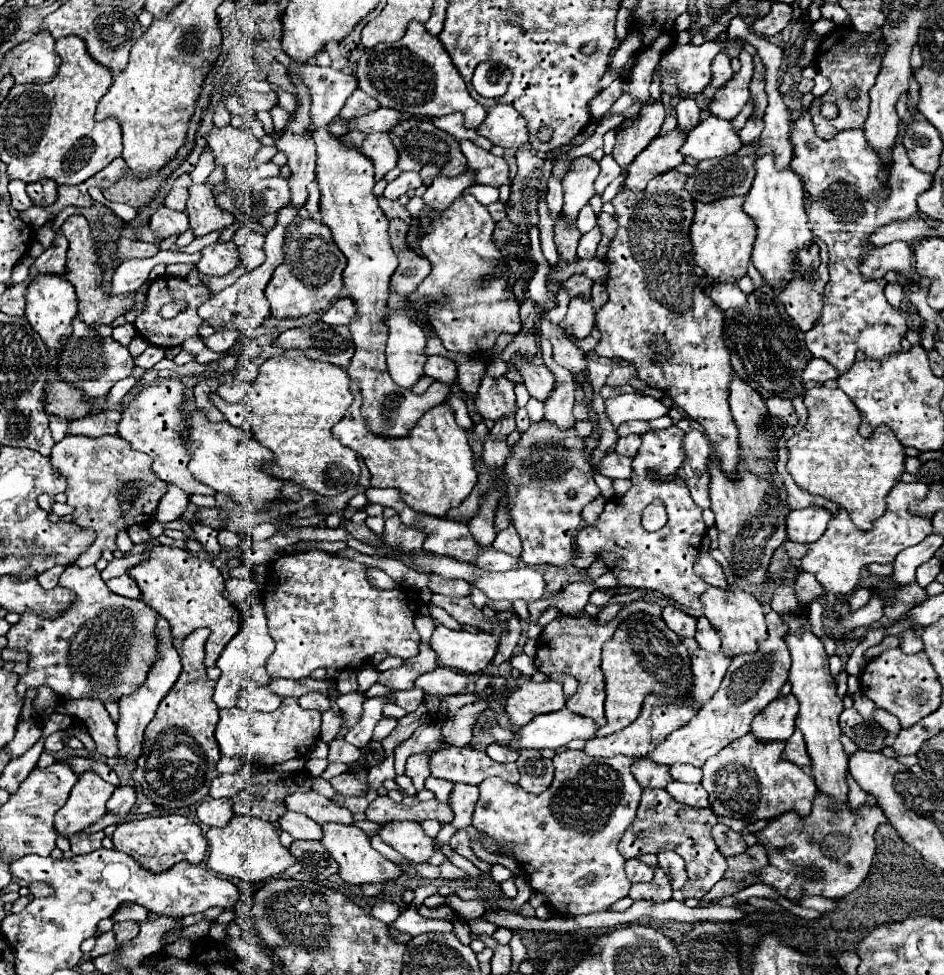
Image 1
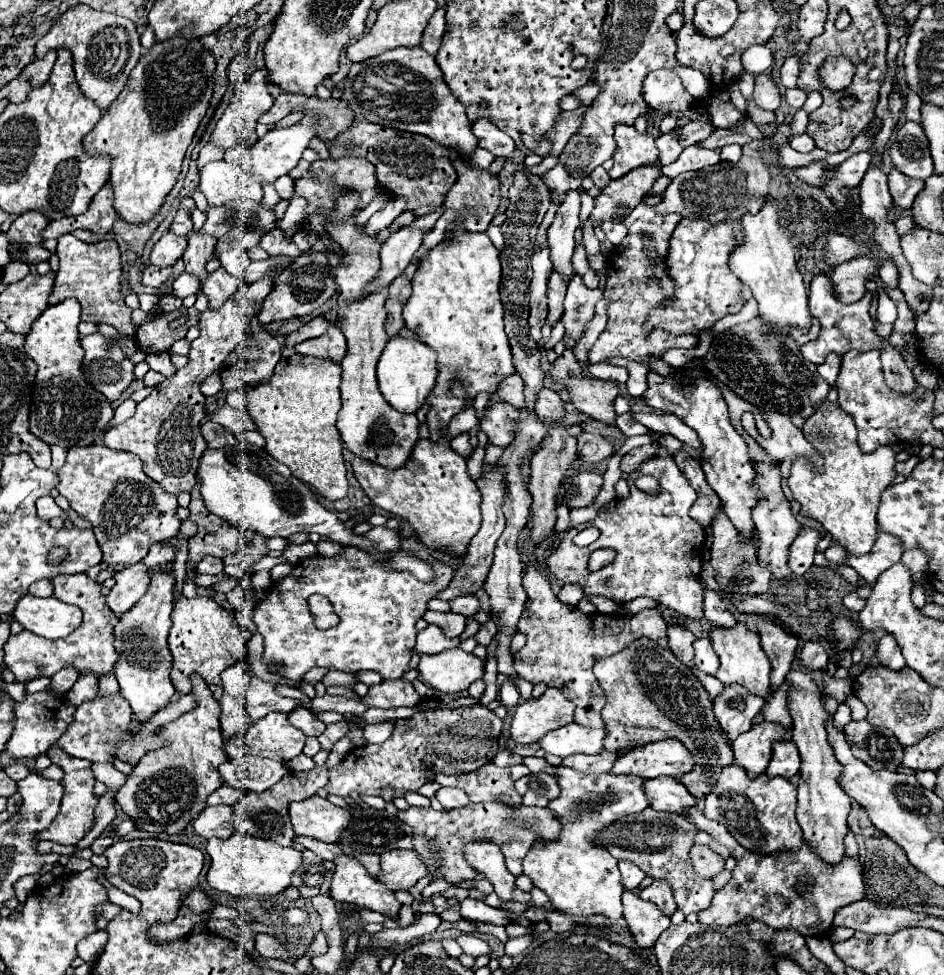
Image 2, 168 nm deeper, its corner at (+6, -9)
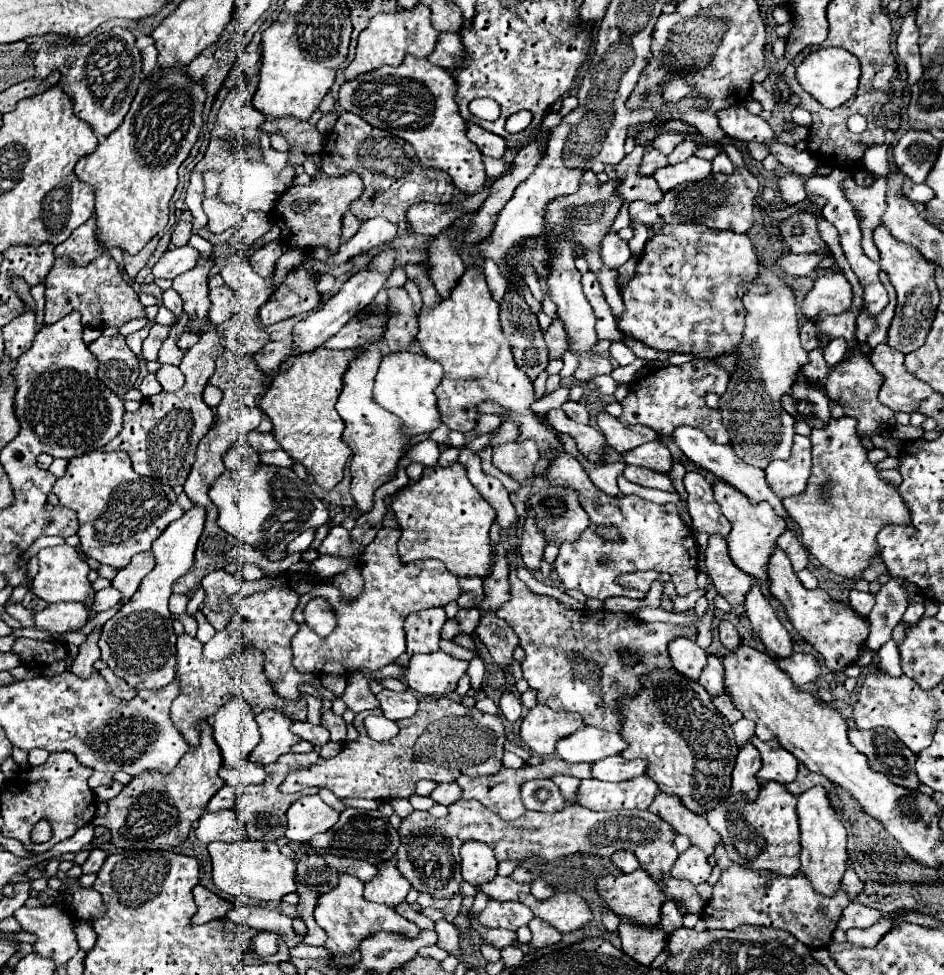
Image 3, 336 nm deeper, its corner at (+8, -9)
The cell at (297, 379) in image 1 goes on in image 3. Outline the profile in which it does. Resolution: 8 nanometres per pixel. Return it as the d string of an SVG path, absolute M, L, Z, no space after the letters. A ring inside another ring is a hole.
M317 348L317 352L309 352L309 356L291 356L259 404L271 418L273 436L281 448L295 462L301 462L325 490L341 482L343 468L351 456L351 448L341 440L343 420L335 410L335 402L343 388L343 374L357 354L359 350Z

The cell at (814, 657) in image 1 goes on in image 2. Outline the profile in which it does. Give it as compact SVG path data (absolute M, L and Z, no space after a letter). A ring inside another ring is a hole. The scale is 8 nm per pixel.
M791 668L785 684L789 684L787 706L793 718L793 742L801 754L801 778L797 784L797 818L803 830L803 840L823 856L823 860L837 864L845 856L843 838L847 834L847 814L851 812L851 798L841 788L839 776L843 766L827 740L829 712L823 708L823 692L803 668Z

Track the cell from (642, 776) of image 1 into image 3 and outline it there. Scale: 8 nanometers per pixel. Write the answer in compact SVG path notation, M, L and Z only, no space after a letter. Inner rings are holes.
M657 794L649 806L649 812L657 814L661 820L665 820L677 834L687 836L691 840L691 844L701 848L707 856L711 856L715 852L717 844L721 844L721 836L709 826L707 818L687 812L685 806L675 796Z

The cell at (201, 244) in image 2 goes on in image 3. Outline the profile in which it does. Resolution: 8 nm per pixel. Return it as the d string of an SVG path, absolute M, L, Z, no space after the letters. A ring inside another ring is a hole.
M199 258L197 268L177 276L173 280L173 290L183 300L183 310L189 318L185 324L185 332L205 334L213 330L213 324L207 322L207 312L211 308L209 300L209 286L207 286L207 272L213 266L213 260Z

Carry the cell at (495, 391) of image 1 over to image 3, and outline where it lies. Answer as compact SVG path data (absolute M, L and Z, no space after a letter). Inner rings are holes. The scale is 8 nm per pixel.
M525 440L521 444L507 442L493 448L493 466L499 468L503 474L511 476L519 484L533 478L533 468L539 460L537 444Z

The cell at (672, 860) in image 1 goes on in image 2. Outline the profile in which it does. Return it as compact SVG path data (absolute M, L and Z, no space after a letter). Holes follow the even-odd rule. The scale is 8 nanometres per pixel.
M655 880L649 888L641 890L639 894L641 898L645 900L651 900L655 902L663 914L671 916L675 912L675 900L673 900L673 890L671 890L671 884L667 880Z

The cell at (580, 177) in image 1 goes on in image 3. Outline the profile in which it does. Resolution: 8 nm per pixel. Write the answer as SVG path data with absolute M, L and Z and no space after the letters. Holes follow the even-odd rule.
M551 238L549 242L551 242L551 248L553 248L553 260L551 260L551 274L547 278L547 286L549 286L551 300L557 304L557 314L563 320L571 352L579 356L579 366L577 366L573 376L583 384L583 382L589 382L595 376L609 374L613 370L613 366L611 366L609 358L597 356L595 350L593 350L593 346L599 340L597 332L595 332L595 314L593 314L593 308L587 302L583 288L581 288L581 272L575 268L573 244L569 244L569 240L561 240L561 238Z

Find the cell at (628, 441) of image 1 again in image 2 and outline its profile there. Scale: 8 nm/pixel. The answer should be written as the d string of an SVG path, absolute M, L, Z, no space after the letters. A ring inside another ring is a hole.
M647 444L647 446L641 446L641 448L633 448L633 450L627 452L625 456L621 456L621 470L627 472L627 474L629 474L629 472L635 472L637 466L639 466L643 460L655 456L655 452L657 452L657 446L655 446L655 444Z

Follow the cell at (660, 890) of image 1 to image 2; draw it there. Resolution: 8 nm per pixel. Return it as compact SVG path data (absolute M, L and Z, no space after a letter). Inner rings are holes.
M623 892L623 916L627 926L641 948L653 948L655 940L669 928L671 920L659 910L657 904L641 900L637 894Z

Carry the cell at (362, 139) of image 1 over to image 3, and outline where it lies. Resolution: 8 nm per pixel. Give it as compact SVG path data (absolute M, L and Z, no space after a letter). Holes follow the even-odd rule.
M323 172L313 176L313 182L309 186L287 188L273 208L273 220L281 228L281 240L291 248L321 246L335 254L341 244L341 218L349 210L349 204L357 200L357 196L361 196L361 192L363 180L357 174L331 178Z

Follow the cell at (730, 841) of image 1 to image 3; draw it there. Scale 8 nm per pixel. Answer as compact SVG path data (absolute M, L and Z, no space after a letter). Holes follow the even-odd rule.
M693 846L681 852L677 862L671 868L671 876L675 880L689 880L695 886L705 882L709 874L711 874L711 866L707 862L707 856L699 848L693 848Z

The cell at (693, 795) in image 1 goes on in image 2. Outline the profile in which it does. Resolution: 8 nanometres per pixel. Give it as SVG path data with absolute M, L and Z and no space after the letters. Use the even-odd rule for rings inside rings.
M701 806L687 808L687 816L699 830L709 832L717 842L725 844L731 856L737 858L733 878L727 882L727 886L715 892L709 908L697 912L701 924L733 926L749 916L775 930L793 928L803 936L825 938L825 932L833 924L835 910L863 900L863 866L859 856L845 856L839 864L829 864L819 858L815 848L811 848L807 842L803 842L797 852L777 850L773 854L759 854L743 848L727 832L727 828L723 828L723 824L705 818Z

